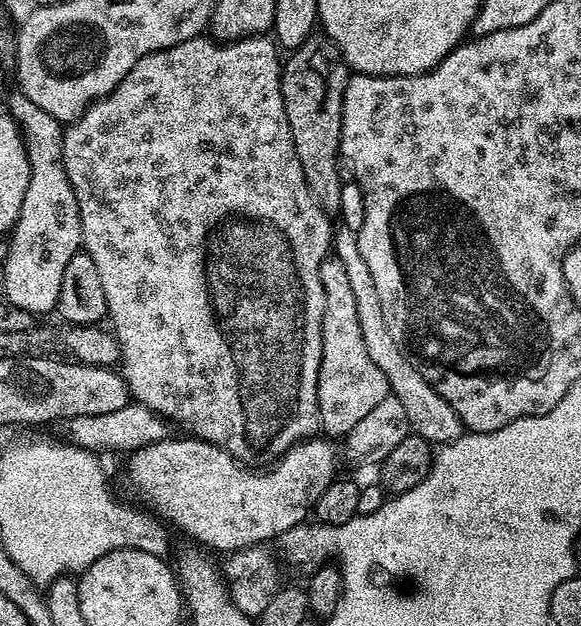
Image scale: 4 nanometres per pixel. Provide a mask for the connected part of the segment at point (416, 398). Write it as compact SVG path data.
M340 221L335 222L332 227L332 251L344 265L344 269L347 270L348 285L351 286L352 293L355 294L356 315L359 318L360 331L363 334L364 347L368 352L368 357L384 373L391 394L396 396L400 405L403 406L411 432L424 437L432 445L453 443L465 432L465 427L456 416L456 411L424 381L417 366L405 352L399 349L392 335L388 333L375 281L372 278L372 273L368 270L368 265L364 262L363 255L359 252L357 232L349 229L348 225L344 225Z

